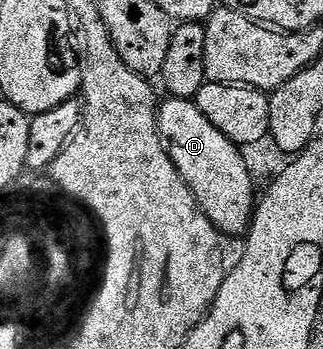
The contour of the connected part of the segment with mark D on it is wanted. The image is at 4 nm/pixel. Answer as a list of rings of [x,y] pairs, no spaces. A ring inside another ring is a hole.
[[[163,99],[158,109],[158,133],[162,143],[168,146],[170,161],[176,166],[182,181],[192,190],[202,213],[223,237],[241,237],[254,219],[256,182],[248,174],[239,145],[224,138],[224,134],[208,122],[193,99]]]

